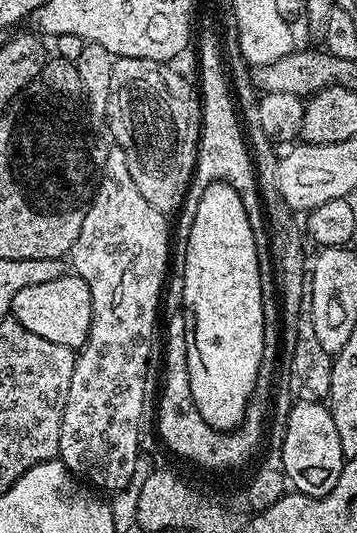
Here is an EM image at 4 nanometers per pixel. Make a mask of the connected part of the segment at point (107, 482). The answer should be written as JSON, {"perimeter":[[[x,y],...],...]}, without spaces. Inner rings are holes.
{"perimeter":[[[116,145],[110,147],[109,156],[105,159],[103,179],[101,181],[100,178],[99,184],[96,186],[87,217],[83,219],[83,227],[80,229],[79,237],[75,239],[71,250],[72,270],[80,279],[87,281],[87,285],[91,289],[93,320],[91,321],[91,329],[87,333],[87,341],[75,355],[75,369],[71,373],[71,389],[67,389],[67,405],[63,409],[63,429],[59,433],[57,453],[65,468],[72,475],[77,476],[78,479],[94,488],[102,487],[102,489],[97,488],[102,492],[116,493],[122,491],[131,481],[131,477],[135,473],[135,461],[142,454],[140,447],[141,414],[145,411],[145,378],[149,375],[149,358],[153,355],[153,334],[159,331],[159,323],[157,327],[157,306],[158,309],[162,306],[163,288],[166,286],[167,272],[170,270],[171,223],[162,211],[147,205],[143,193],[139,193],[139,189],[135,189],[135,181],[131,181],[131,173],[127,169],[127,157],[123,153],[123,149]]]}

